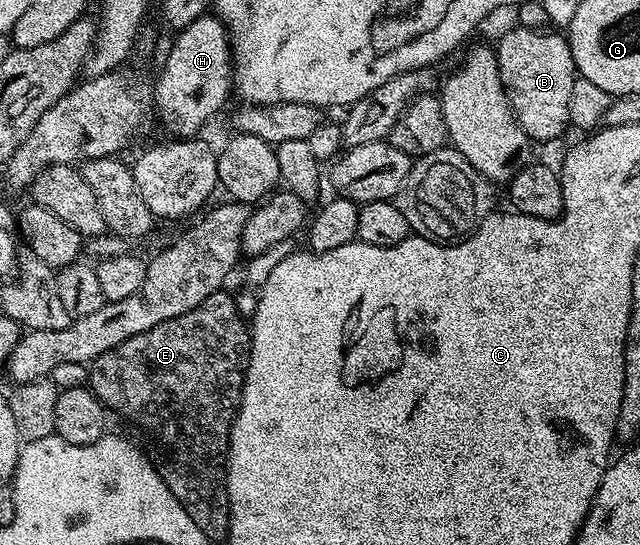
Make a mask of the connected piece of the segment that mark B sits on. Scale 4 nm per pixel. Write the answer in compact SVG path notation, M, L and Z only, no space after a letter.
M519 25L513 28L494 47L508 103L529 139L556 139L570 127L570 92L578 77L572 50L567 38L555 30L535 31Z

